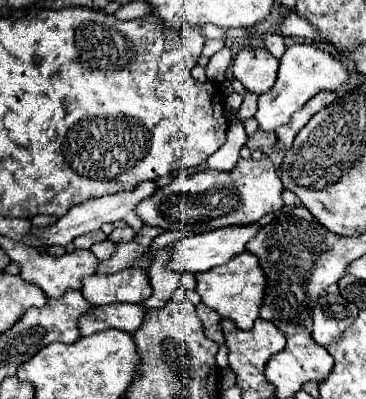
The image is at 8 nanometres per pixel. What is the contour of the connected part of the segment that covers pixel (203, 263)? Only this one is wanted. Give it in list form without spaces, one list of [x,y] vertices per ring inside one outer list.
[[[252,223],[252,225],[232,225],[232,227],[222,227],[222,229],[216,229],[216,231],[208,231],[208,233],[200,233],[200,235],[192,235],[192,237],[186,237],[186,239],[180,239],[174,243],[174,257],[170,261],[170,267],[174,271],[192,271],[192,273],[198,273],[198,271],[208,271],[210,267],[216,267],[216,265],[224,265],[228,263],[234,255],[238,253],[244,253],[246,251],[246,243],[250,239],[254,239],[254,235],[260,231],[260,225],[258,223]]]

